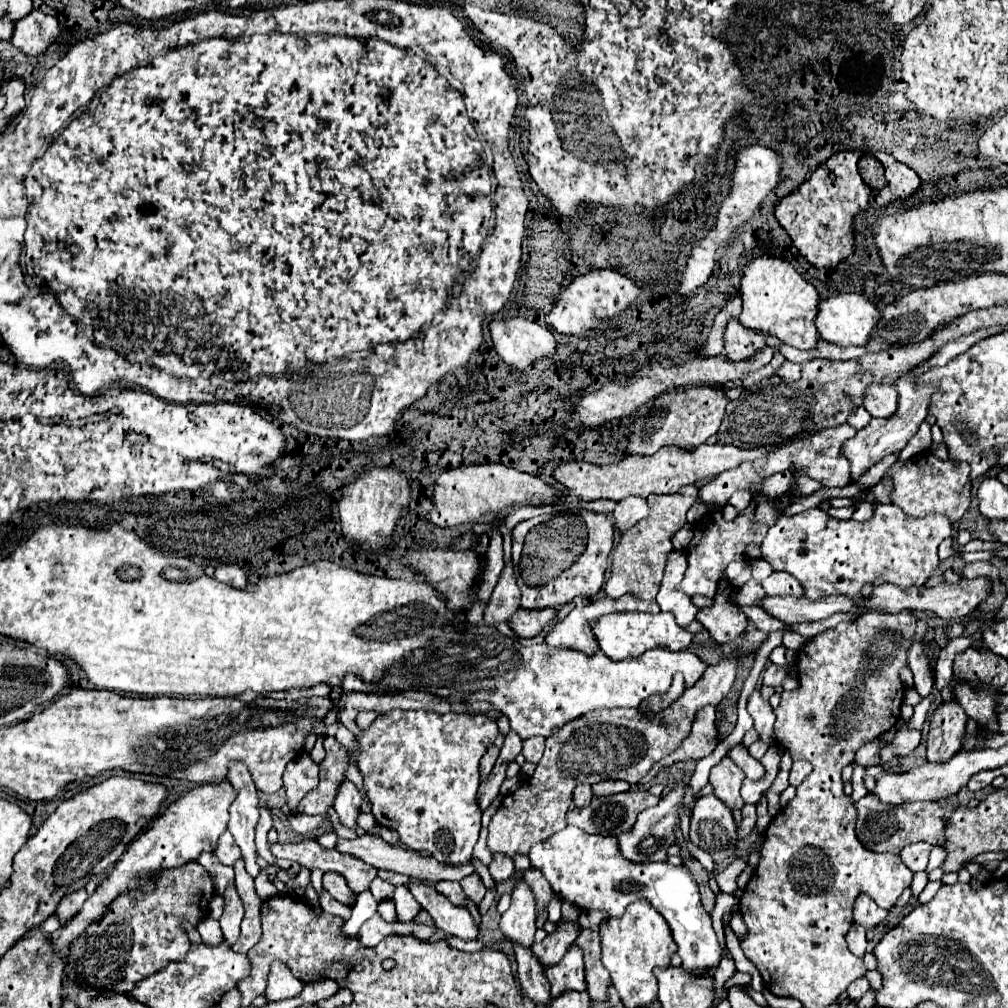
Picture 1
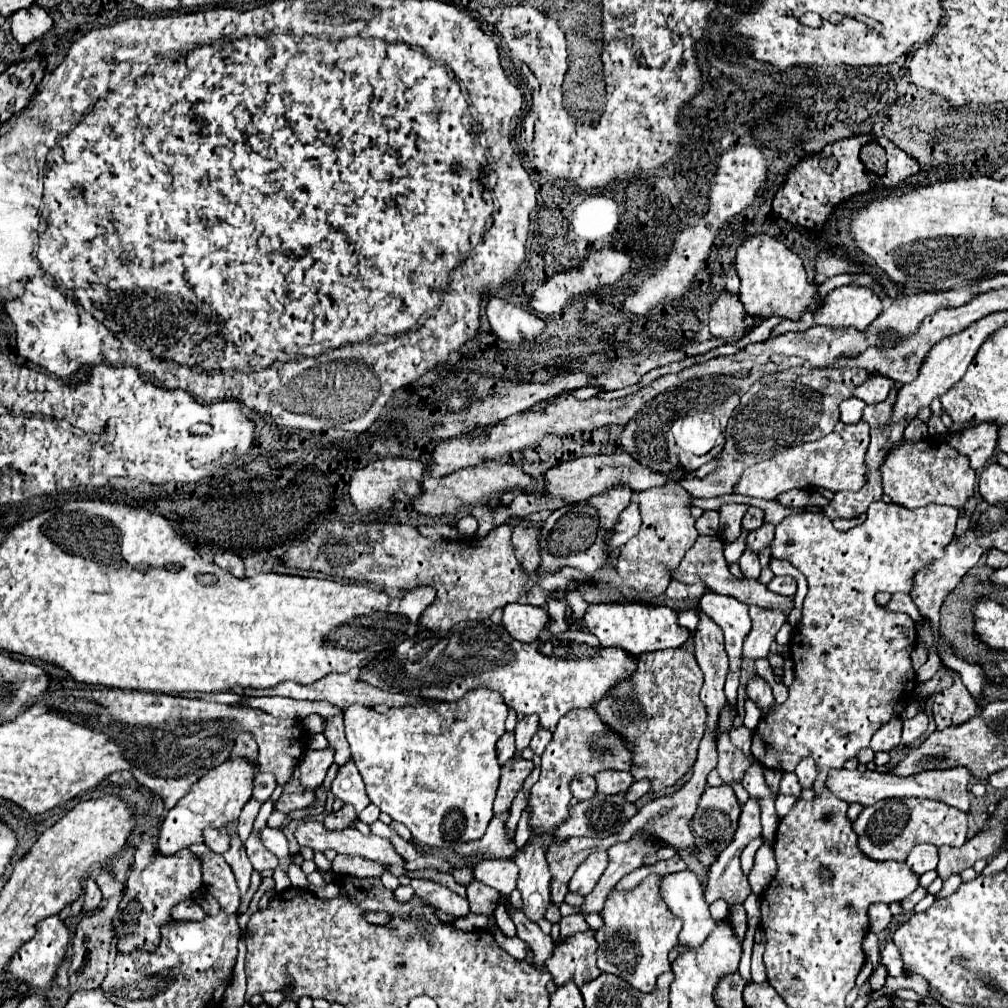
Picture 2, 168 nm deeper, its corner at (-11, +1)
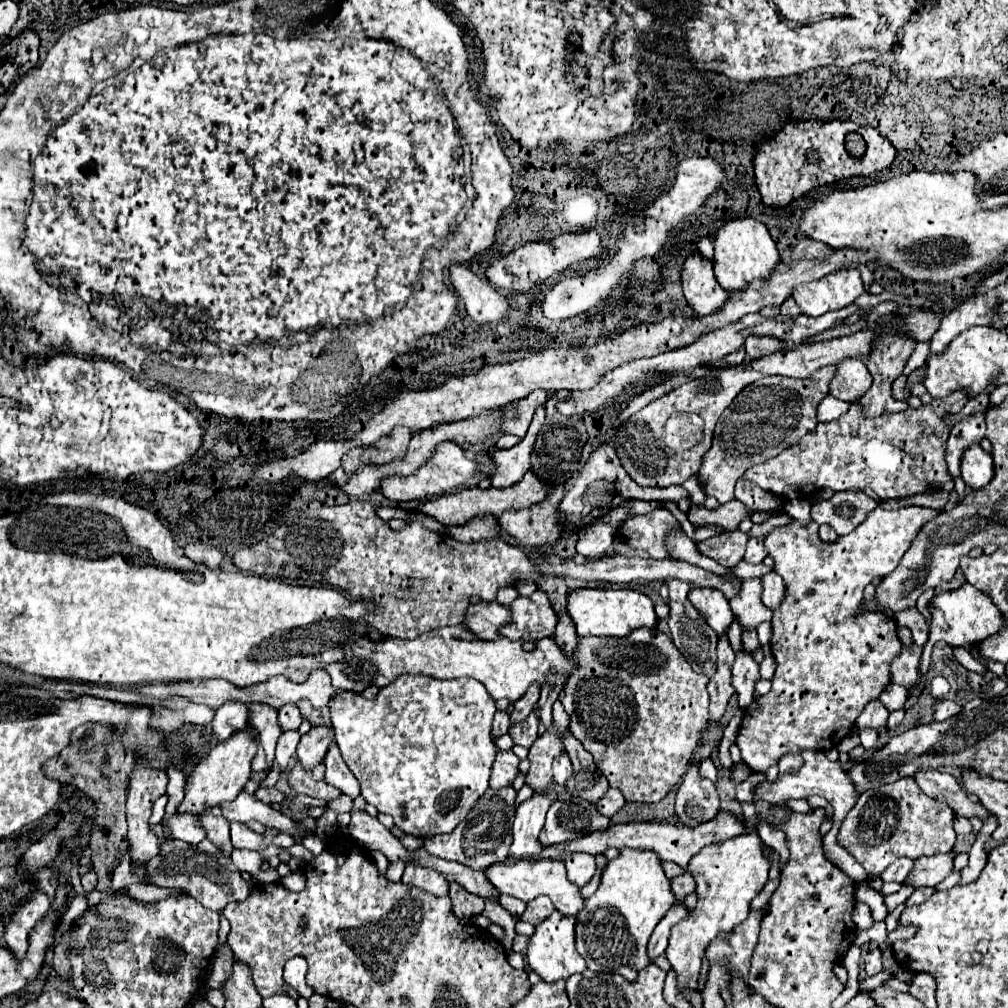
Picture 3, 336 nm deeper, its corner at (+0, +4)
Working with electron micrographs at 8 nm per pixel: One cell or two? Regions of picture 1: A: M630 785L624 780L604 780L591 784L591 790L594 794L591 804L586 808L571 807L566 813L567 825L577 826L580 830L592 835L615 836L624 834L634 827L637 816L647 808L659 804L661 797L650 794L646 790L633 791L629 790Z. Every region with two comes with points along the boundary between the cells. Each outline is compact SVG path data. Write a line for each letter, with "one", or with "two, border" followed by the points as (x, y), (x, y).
A: two, border (629, 790), (609, 795), (594, 796)

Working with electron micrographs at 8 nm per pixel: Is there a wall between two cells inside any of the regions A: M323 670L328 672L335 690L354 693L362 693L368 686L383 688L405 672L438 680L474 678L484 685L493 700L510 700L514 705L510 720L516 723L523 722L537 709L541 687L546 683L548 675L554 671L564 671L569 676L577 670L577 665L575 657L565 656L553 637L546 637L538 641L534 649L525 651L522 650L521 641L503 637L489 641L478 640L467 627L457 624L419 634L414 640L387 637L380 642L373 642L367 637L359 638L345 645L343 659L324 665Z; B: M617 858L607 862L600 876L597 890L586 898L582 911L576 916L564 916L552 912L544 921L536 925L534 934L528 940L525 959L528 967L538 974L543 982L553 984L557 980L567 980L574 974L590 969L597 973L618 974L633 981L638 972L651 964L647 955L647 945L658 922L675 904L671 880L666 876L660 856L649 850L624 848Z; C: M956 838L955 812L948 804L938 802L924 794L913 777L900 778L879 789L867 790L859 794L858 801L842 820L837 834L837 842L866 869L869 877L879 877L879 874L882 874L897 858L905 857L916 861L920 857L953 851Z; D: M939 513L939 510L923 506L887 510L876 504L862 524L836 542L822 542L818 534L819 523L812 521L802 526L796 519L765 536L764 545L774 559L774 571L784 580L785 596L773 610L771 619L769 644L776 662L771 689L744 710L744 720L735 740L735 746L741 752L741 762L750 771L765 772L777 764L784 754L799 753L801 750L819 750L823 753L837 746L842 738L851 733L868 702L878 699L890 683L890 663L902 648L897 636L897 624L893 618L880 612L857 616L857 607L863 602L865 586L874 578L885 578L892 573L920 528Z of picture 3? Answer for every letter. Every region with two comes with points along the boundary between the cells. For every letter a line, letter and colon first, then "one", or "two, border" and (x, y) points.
A: two, border (541, 685), (534, 681), (514, 704)
B: two, border (576, 916), (574, 945), (587, 968)
C: one
D: one

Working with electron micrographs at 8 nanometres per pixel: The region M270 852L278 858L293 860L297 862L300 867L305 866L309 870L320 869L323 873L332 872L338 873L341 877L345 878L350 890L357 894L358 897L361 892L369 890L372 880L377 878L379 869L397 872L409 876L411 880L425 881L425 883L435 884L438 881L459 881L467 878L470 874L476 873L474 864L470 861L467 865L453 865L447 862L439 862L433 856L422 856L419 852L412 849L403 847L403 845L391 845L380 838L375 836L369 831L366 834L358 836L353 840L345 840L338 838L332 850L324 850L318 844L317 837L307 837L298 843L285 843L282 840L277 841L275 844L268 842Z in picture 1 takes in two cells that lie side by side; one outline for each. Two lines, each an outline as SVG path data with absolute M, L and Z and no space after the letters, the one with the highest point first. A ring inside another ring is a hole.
M366 831L366 834L362 834L362 836L358 836L353 840L345 840L344 838L337 837L334 848L339 850L341 854L350 854L362 860L362 862L374 866L376 869L397 872L398 874L409 876L411 880L425 881L425 883L429 884L435 884L438 881L459 881L467 878L470 874L476 873L476 868L474 868L475 866L471 861L467 862L467 865L453 865L447 862L439 862L431 855L422 856L419 852L403 847L403 845L392 846L382 840L380 836L375 836L369 831Z
M307 837L298 843L285 843L282 840L275 844L268 842L270 852L278 858L293 860L300 867L305 866L309 870L320 869L323 873L338 873L345 878L350 890L357 894L369 890L372 880L377 878L374 866L362 862L362 860L350 854L341 854L339 850L324 850L318 844L317 837Z

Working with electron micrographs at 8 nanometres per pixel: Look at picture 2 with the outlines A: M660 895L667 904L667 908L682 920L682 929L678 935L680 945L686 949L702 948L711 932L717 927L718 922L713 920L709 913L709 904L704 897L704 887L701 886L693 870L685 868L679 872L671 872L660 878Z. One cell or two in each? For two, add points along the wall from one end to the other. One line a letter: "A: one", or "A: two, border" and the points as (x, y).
A: one

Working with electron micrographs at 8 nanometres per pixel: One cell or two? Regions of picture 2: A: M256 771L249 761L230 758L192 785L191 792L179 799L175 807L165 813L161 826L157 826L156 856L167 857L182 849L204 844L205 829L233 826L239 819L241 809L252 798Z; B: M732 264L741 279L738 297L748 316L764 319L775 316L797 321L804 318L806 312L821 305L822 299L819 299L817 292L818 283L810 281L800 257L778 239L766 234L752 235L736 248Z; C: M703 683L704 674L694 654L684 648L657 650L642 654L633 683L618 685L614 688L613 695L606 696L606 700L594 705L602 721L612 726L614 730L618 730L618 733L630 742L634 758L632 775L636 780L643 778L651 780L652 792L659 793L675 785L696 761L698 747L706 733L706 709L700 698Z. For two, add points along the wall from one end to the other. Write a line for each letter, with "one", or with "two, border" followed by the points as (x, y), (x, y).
A: one
B: one
C: one

